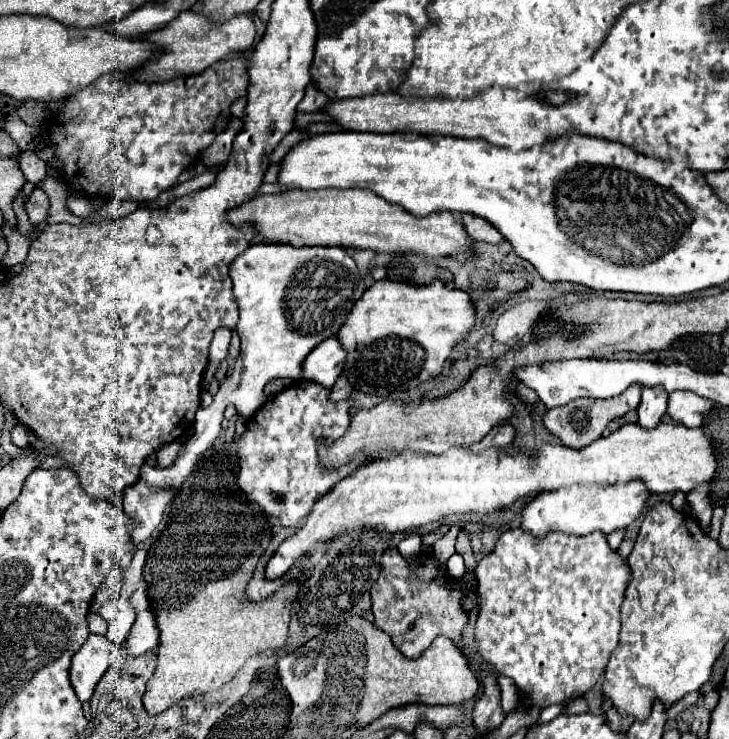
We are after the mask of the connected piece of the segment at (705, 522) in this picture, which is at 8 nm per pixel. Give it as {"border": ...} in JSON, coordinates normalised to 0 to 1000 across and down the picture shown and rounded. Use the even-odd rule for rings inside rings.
{"border":[[[957,656],[955,662],[949,662],[944,667],[944,681],[947,681],[952,697],[957,700],[957,708],[963,710],[963,716],[971,716],[974,702],[977,702],[977,686],[974,686],[974,675],[971,675],[971,656]]]}

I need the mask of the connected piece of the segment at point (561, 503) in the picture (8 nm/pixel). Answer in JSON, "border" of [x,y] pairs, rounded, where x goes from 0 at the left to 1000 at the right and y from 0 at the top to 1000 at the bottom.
{"border":[[[867,651],[861,656],[840,656],[840,659],[801,659],[785,656],[771,659],[754,667],[735,670],[727,681],[722,681],[716,691],[716,716],[730,721],[735,729],[749,727],[752,721],[776,721],[776,724],[809,724],[812,719],[826,719],[829,724],[859,716],[881,691],[883,678],[889,675],[889,664],[878,651]]]}

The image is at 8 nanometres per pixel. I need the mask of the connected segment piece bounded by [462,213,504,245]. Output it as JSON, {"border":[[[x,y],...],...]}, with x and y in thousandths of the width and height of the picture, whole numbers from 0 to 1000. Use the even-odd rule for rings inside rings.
{"border":[[[636,288],[634,291],[634,302],[636,302],[636,310],[642,313],[642,318],[650,326],[667,326],[667,329],[675,329],[675,332],[683,332],[683,329],[691,326],[691,321],[683,315],[683,310],[678,310],[678,304],[672,304],[661,294]]]}

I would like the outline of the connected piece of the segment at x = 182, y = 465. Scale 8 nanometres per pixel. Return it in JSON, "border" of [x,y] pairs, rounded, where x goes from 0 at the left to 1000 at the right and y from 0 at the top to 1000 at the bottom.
{"border":[[[346,329],[316,359],[321,405],[329,418],[324,448],[329,453],[329,483],[321,505],[302,521],[288,551],[269,559],[266,589],[252,599],[236,632],[214,635],[198,627],[192,648],[209,662],[236,662],[239,670],[266,640],[280,613],[299,591],[305,562],[313,545],[326,551],[332,567],[343,567],[362,548],[362,521],[381,510],[412,513],[417,483],[450,456],[458,456],[475,432],[477,418],[497,402],[499,378],[486,350],[469,334],[401,334],[392,329]]]}

